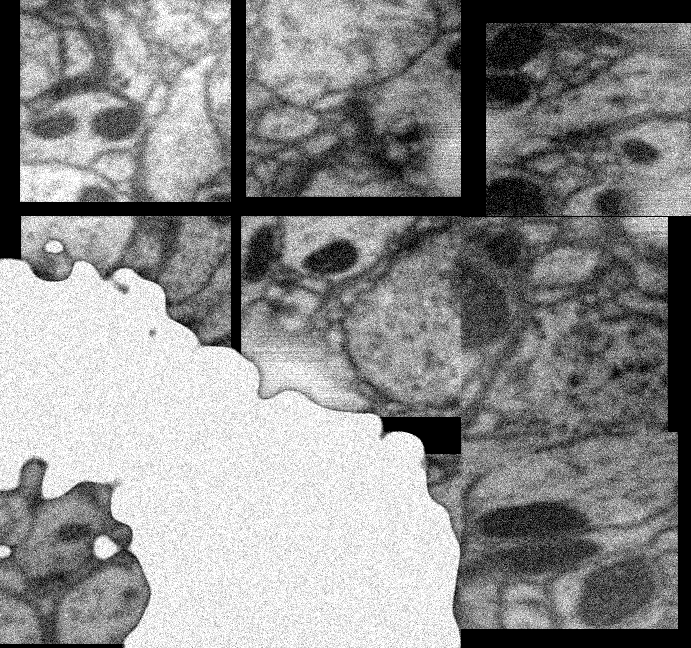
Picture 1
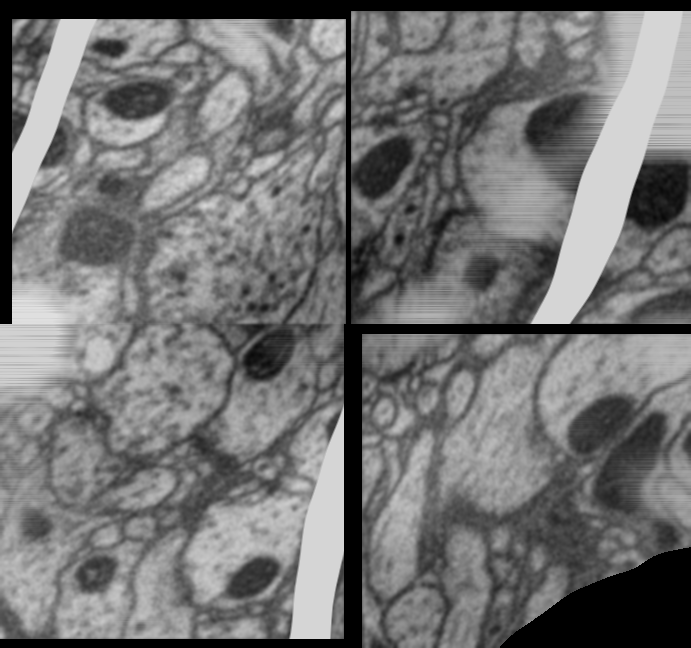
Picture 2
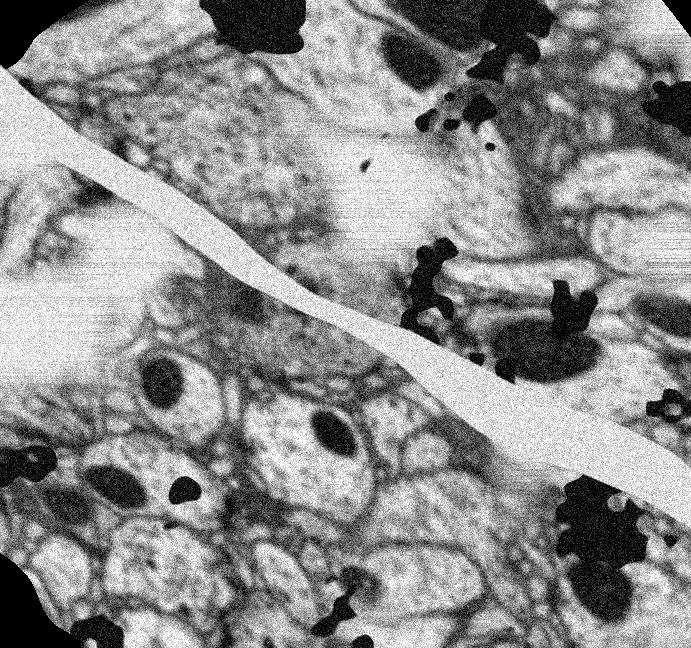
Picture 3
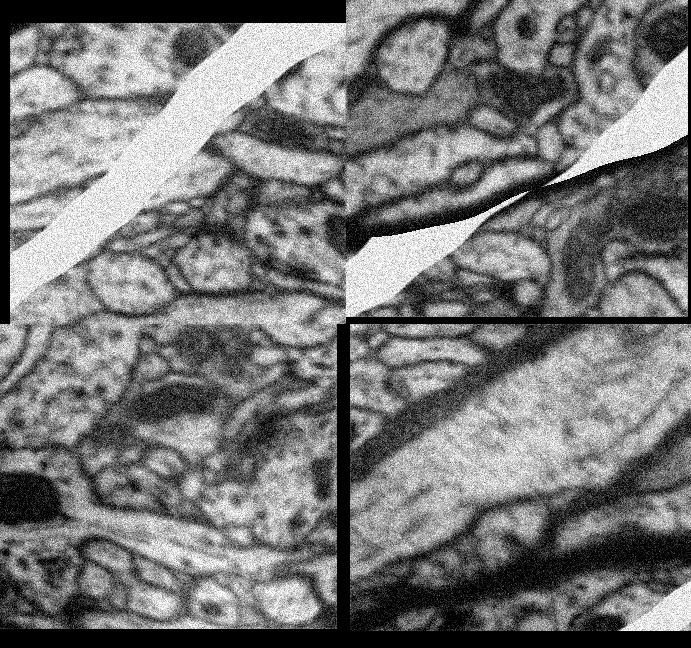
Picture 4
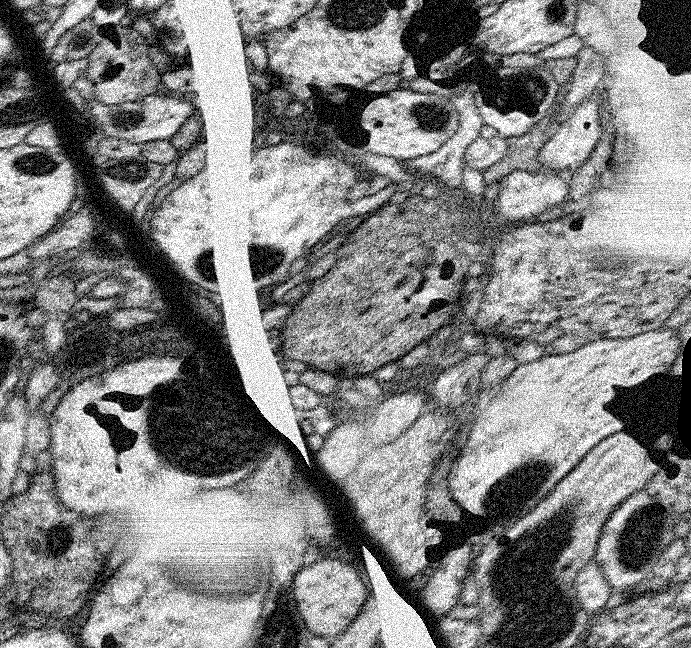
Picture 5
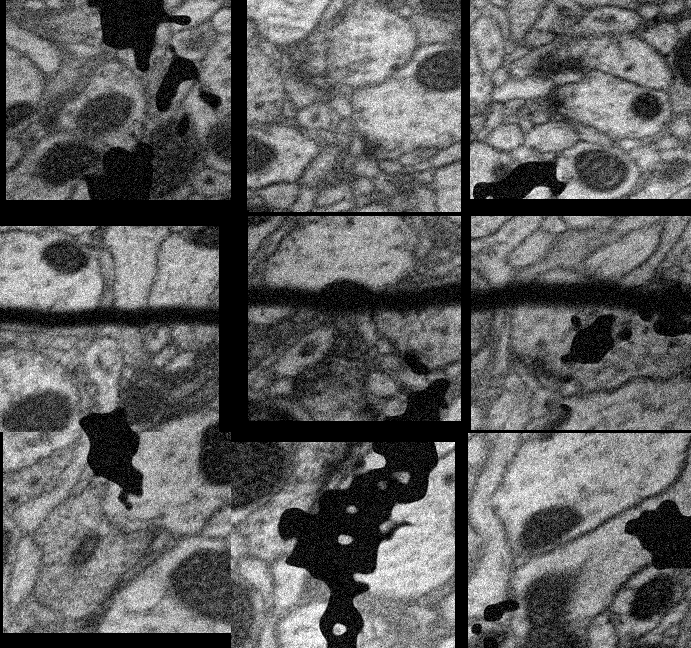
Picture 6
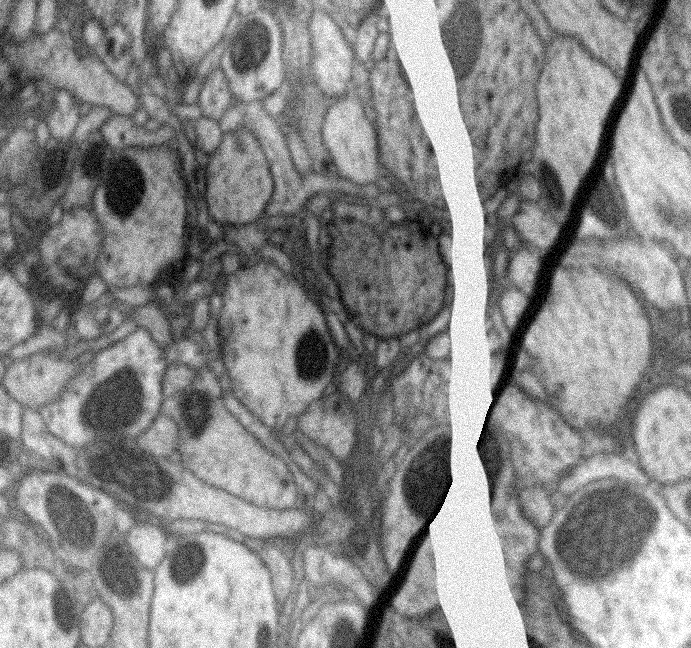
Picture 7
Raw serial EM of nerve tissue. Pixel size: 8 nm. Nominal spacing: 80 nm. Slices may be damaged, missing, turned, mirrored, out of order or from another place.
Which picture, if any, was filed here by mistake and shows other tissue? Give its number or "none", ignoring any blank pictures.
4

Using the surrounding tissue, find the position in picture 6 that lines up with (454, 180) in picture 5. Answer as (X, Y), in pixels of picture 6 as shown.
(503, 271)

